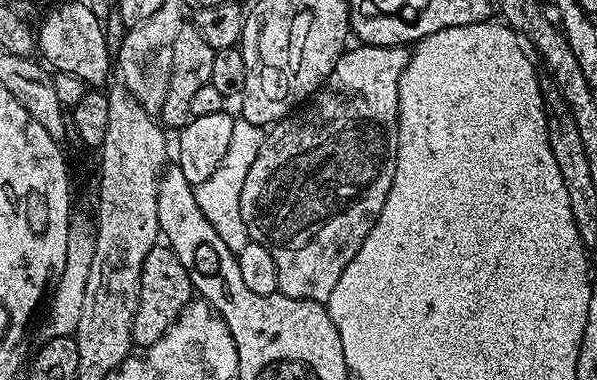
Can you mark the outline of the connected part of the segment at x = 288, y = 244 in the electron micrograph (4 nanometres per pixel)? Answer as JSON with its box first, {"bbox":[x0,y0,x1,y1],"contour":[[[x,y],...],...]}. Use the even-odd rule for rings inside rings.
{"bbox":[241,43,409,305],"contour":[[[360,43],[359,48],[354,46],[348,47],[342,54],[341,58],[337,58],[337,66],[333,66],[333,70],[329,74],[329,78],[323,83],[322,88],[306,101],[298,110],[286,116],[284,120],[280,120],[277,124],[270,125],[269,131],[264,135],[261,142],[261,150],[257,153],[257,158],[253,162],[253,167],[249,169],[249,175],[245,177],[245,186],[241,189],[241,218],[247,224],[247,235],[250,243],[265,246],[265,250],[269,250],[269,254],[273,254],[273,263],[277,266],[277,286],[278,293],[281,296],[289,298],[297,298],[298,300],[312,300],[321,305],[326,305],[329,294],[333,294],[333,286],[337,286],[341,274],[345,274],[345,266],[349,266],[349,262],[353,262],[353,258],[357,254],[357,250],[361,250],[361,242],[365,242],[365,238],[369,234],[369,230],[377,222],[377,218],[381,214],[381,210],[385,206],[385,198],[389,194],[389,186],[393,186],[393,174],[395,173],[395,163],[397,162],[397,134],[399,133],[399,79],[403,73],[403,67],[406,66],[409,59],[409,52],[406,47],[396,46],[394,48],[382,48],[376,44]]]}

